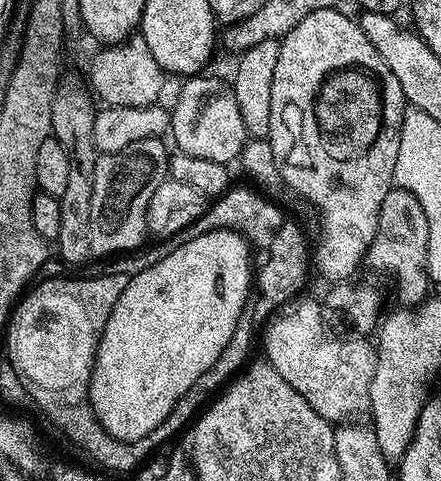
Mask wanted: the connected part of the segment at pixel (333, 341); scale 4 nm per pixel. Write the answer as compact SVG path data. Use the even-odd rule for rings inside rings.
M308 293L297 294L271 315L268 331L262 334L263 357L282 368L282 372L302 387L320 410L333 412L359 398L361 401L371 390L376 371L377 343L364 336L338 340L329 330L329 303Z

